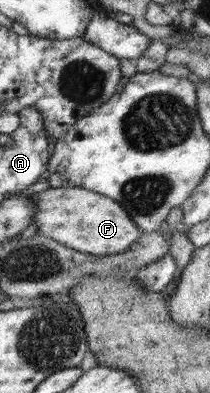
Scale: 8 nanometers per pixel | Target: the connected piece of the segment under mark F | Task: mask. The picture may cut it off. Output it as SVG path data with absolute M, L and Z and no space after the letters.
M49 187L30 197L36 204L34 223L38 228L37 233L78 252L97 256L124 253L144 235L120 201L99 192L91 192L83 187Z

